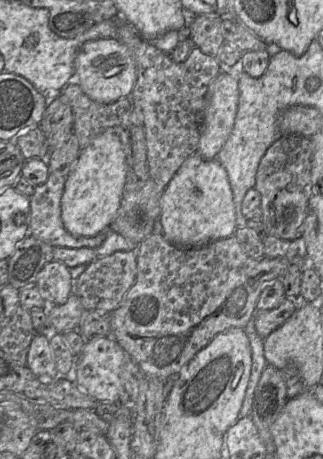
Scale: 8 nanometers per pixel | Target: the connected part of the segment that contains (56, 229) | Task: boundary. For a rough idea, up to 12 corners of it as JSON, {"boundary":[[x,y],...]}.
{"boundary":[[51,172],[30,197],[27,236],[53,247],[98,248],[106,233],[70,233],[61,216],[66,177]]}

